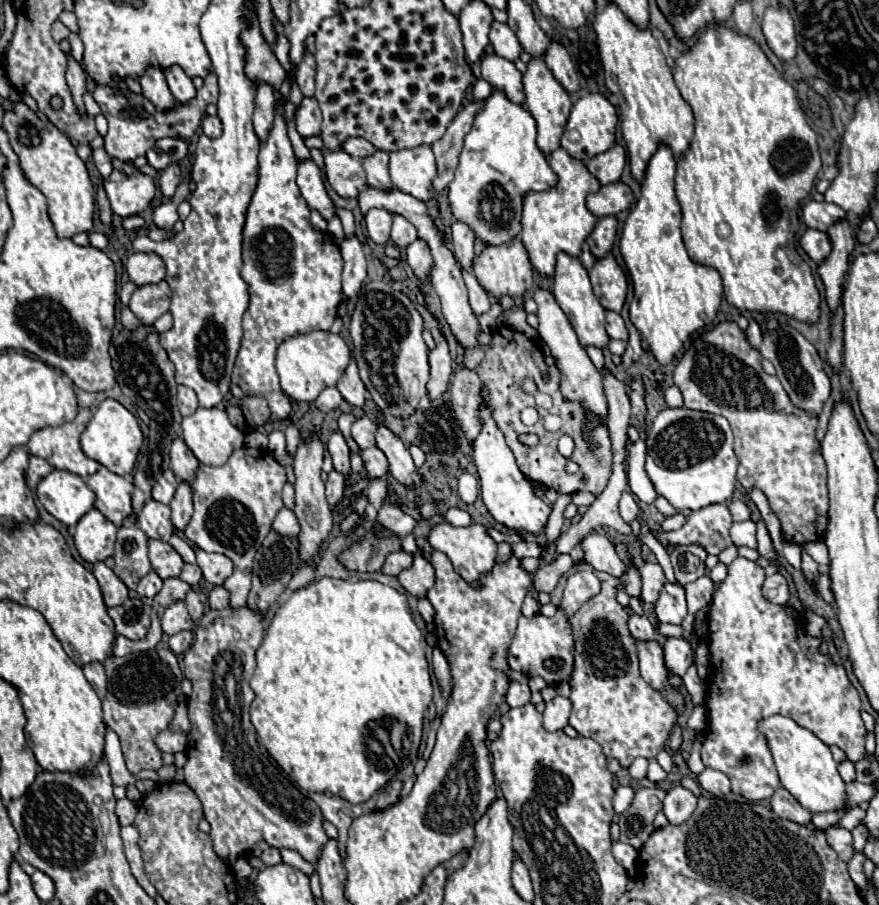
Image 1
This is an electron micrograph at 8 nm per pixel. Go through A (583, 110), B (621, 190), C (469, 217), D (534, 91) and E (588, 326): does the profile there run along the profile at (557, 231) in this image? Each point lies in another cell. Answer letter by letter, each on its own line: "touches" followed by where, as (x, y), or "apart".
A: touches (573, 157)
B: touches (587, 206)
C: touches (537, 191)
D: touches (553, 151)
E: touches (556, 259)

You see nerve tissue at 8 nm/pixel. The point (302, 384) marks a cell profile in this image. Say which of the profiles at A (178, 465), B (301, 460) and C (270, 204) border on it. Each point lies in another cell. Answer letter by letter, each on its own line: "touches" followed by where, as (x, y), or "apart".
A: apart
B: apart
C: touches (277, 350)

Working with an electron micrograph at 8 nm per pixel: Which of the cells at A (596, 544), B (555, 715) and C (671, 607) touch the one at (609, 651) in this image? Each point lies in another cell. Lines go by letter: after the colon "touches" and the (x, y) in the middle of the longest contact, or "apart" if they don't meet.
A: touches (601, 570)
B: touches (570, 711)
C: apart

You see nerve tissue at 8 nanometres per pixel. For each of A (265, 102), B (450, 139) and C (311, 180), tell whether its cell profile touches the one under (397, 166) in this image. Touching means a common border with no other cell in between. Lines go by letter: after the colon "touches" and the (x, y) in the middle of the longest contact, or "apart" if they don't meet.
A: apart
B: touches (436, 171)
C: apart

